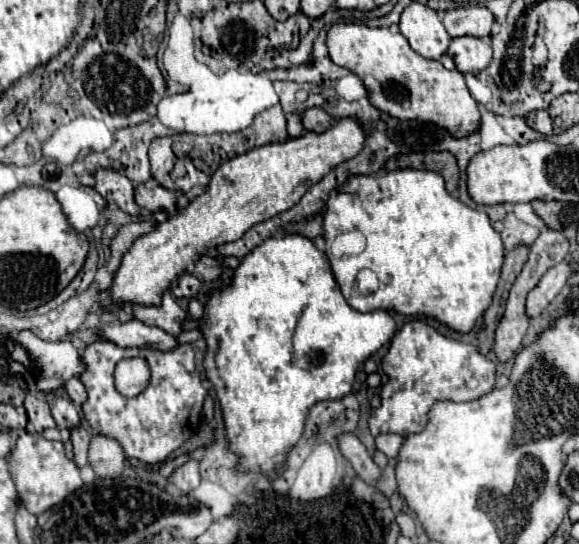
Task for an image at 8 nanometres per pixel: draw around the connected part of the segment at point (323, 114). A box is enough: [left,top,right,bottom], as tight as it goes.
[303,107,333,131]

